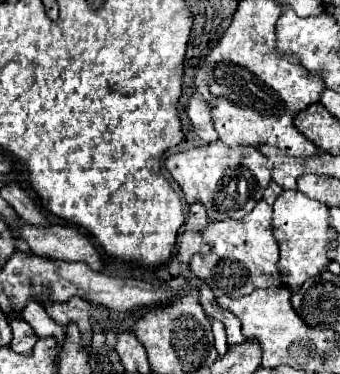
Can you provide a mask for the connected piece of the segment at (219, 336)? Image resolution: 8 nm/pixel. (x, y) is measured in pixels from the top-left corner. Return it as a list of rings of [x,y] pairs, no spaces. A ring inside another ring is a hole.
[[[214,320],[214,324],[212,324],[212,334],[214,334],[214,346],[216,346],[218,354],[220,354],[220,356],[226,354],[226,350],[228,350],[226,332],[224,332],[224,326],[222,326],[220,322],[216,322],[216,320]]]

